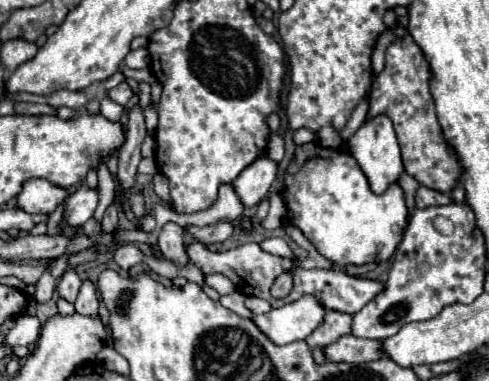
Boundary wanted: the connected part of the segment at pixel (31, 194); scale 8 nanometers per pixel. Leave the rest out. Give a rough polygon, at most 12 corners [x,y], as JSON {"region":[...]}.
{"region":[[45,179],[23,183],[15,207],[51,215],[67,191]]}

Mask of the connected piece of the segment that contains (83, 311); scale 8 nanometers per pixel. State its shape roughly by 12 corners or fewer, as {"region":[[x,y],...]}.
{"region":[[83,281],[75,311],[97,317],[97,291],[91,281]]}

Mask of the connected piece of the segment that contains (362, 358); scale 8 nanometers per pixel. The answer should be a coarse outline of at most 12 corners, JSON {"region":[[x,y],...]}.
{"region":[[353,335],[323,347],[327,361],[367,363],[383,355],[379,341]]}

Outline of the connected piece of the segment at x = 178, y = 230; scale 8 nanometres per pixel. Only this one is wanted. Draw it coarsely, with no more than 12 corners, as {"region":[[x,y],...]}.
{"region":[[165,223],[159,251],[177,265],[189,263],[183,247],[185,229]]}

